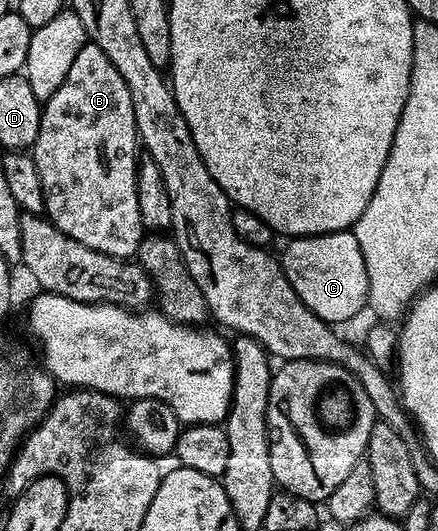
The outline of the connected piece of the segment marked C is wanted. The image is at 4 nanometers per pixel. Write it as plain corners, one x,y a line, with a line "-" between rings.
353,231
329,232
319,236
296,236
280,252
280,263
292,290
325,324
339,326
358,316
367,307
368,266
364,266
364,254
360,254
360,242

